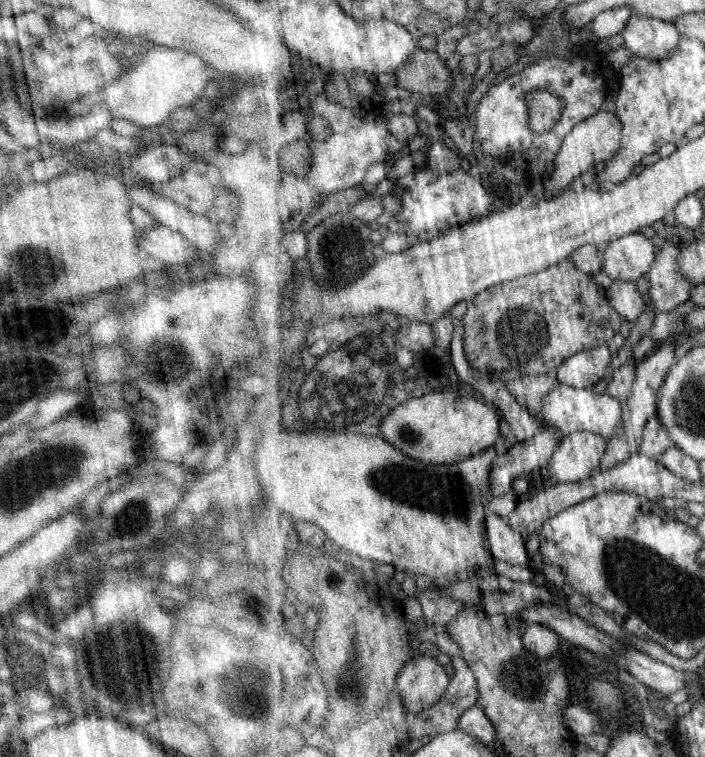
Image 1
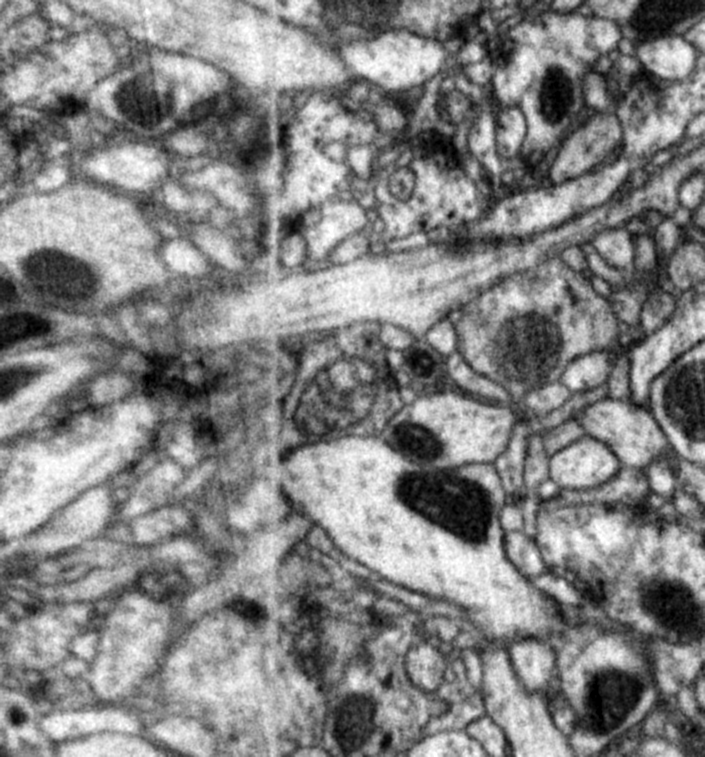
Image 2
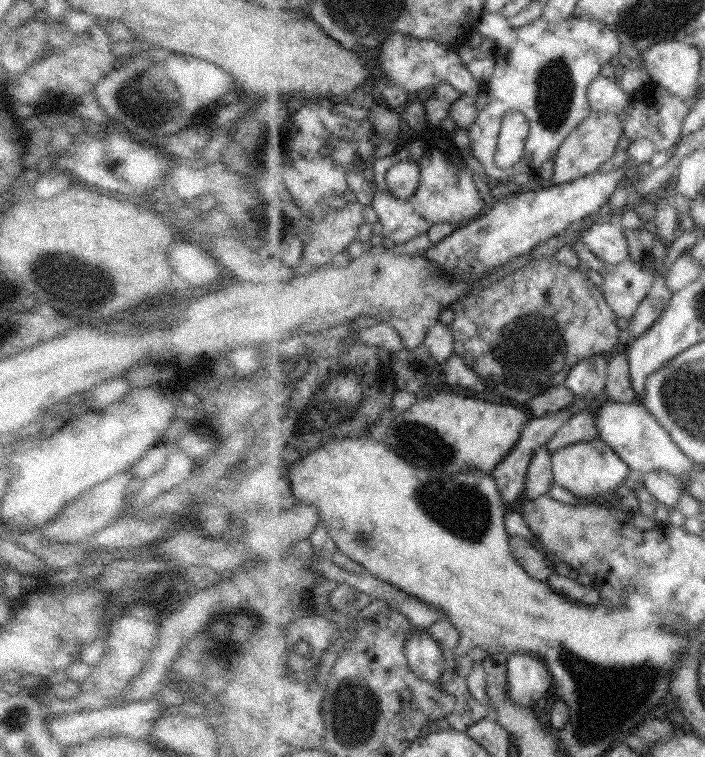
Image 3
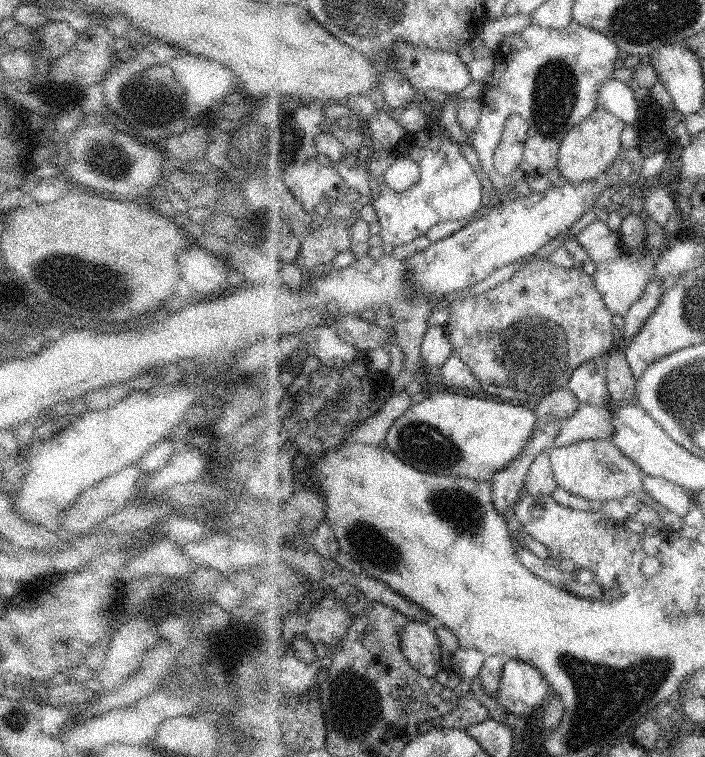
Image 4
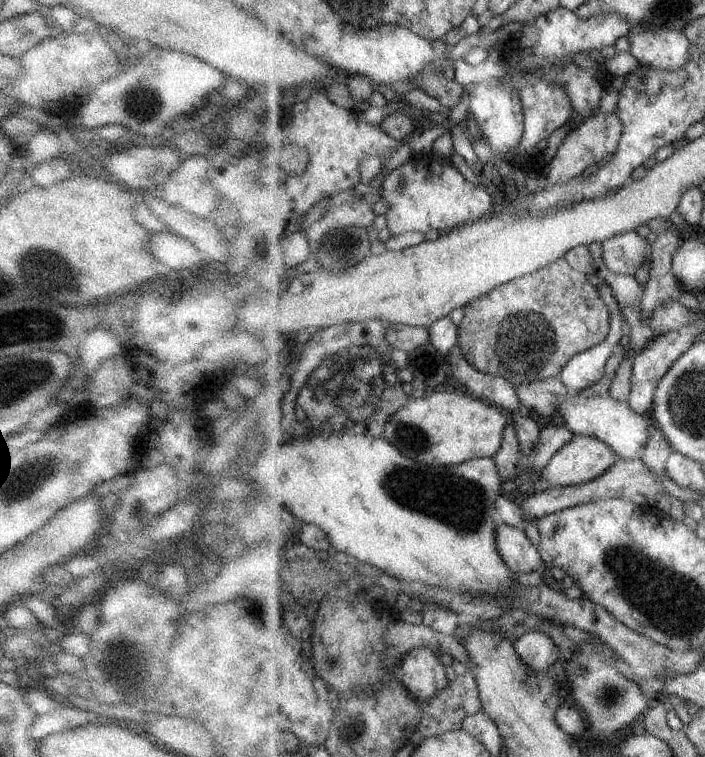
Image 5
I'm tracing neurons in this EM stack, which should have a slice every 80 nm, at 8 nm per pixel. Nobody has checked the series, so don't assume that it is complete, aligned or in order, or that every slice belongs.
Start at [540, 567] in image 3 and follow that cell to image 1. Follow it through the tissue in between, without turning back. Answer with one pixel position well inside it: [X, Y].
[506, 544]

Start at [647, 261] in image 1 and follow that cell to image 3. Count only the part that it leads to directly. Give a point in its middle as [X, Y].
[608, 240]

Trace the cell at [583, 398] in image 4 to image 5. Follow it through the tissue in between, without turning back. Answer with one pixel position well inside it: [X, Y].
[587, 369]

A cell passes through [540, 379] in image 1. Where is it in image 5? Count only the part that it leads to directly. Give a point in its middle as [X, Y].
[542, 397]

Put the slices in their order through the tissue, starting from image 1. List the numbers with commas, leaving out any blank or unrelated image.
1, 5, 2, 3, 4

